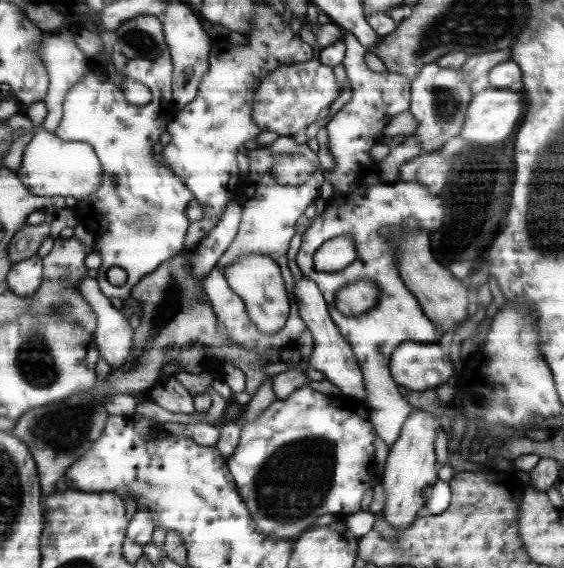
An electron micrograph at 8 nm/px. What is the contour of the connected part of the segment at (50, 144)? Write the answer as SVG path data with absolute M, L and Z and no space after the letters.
M40 127L25 147L17 173L21 183L33 195L72 196L75 199L96 193L104 179L100 158L88 143L65 141Z

